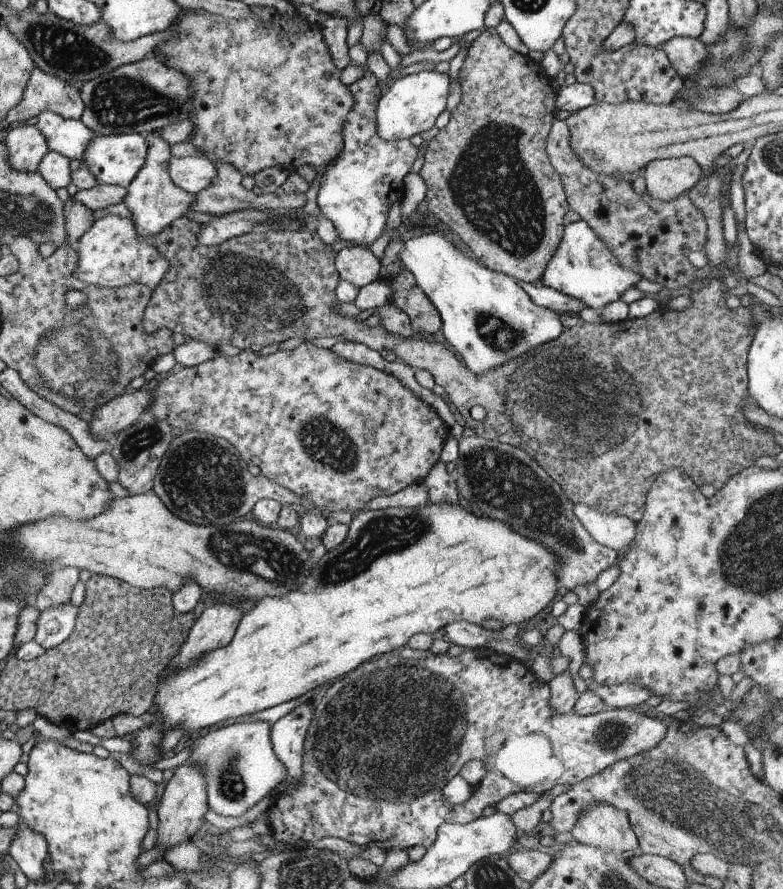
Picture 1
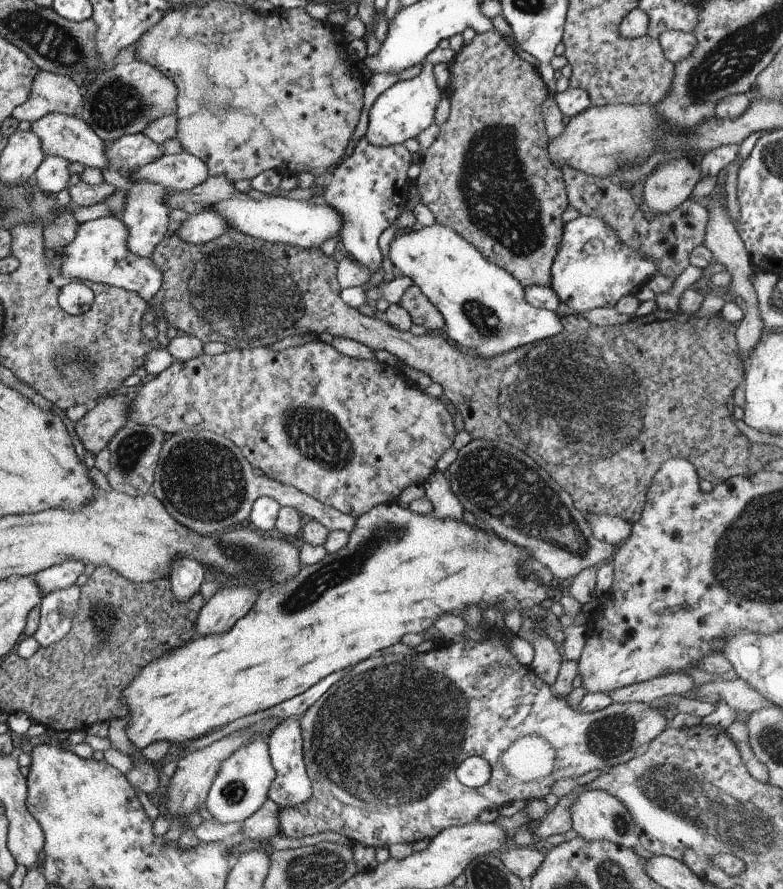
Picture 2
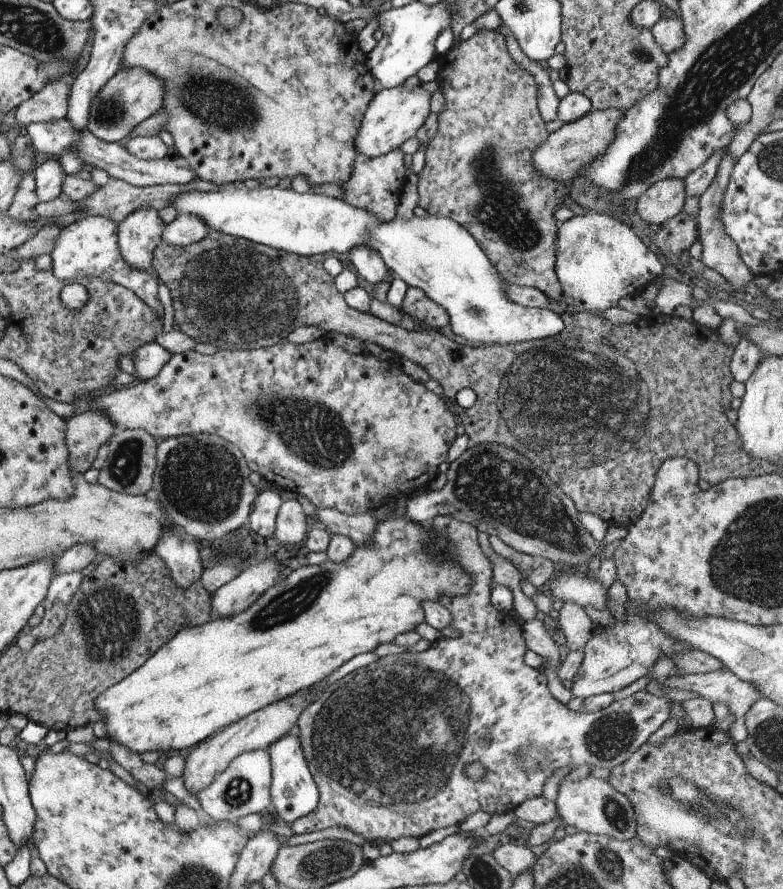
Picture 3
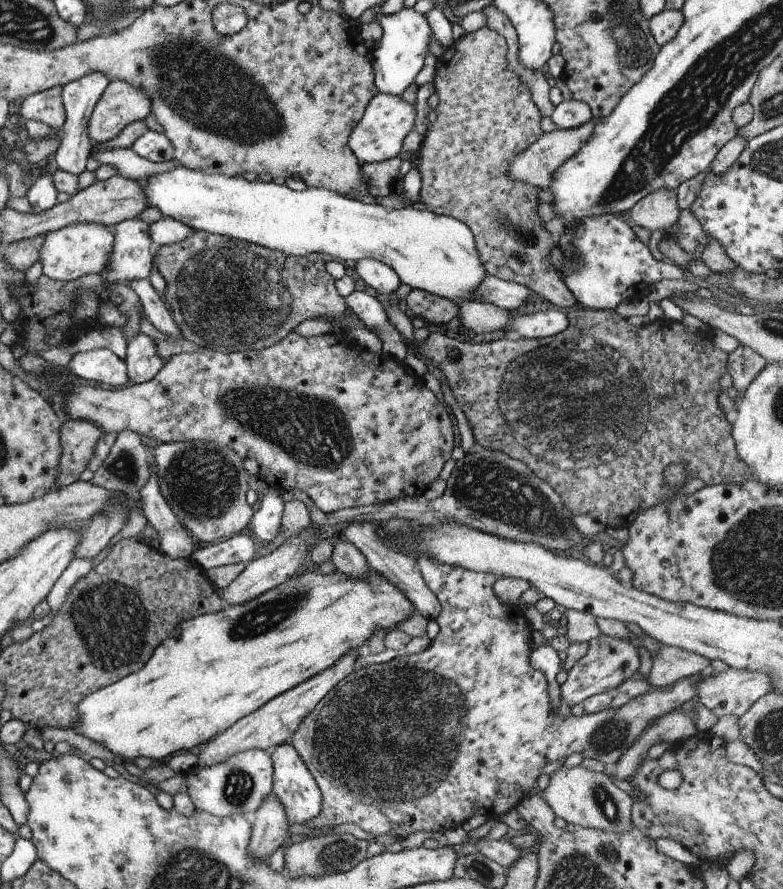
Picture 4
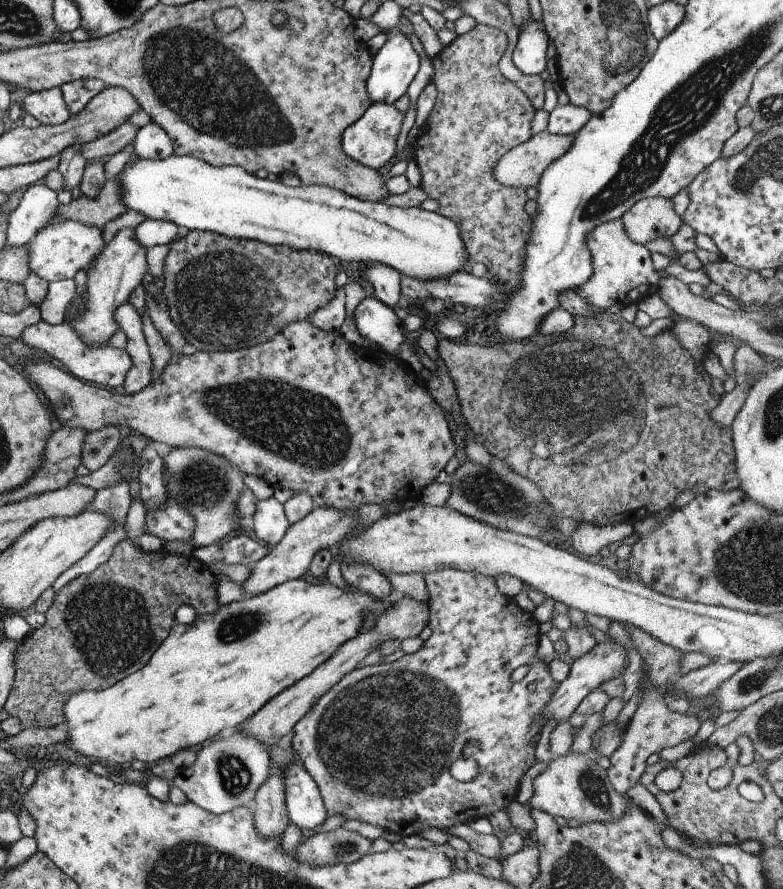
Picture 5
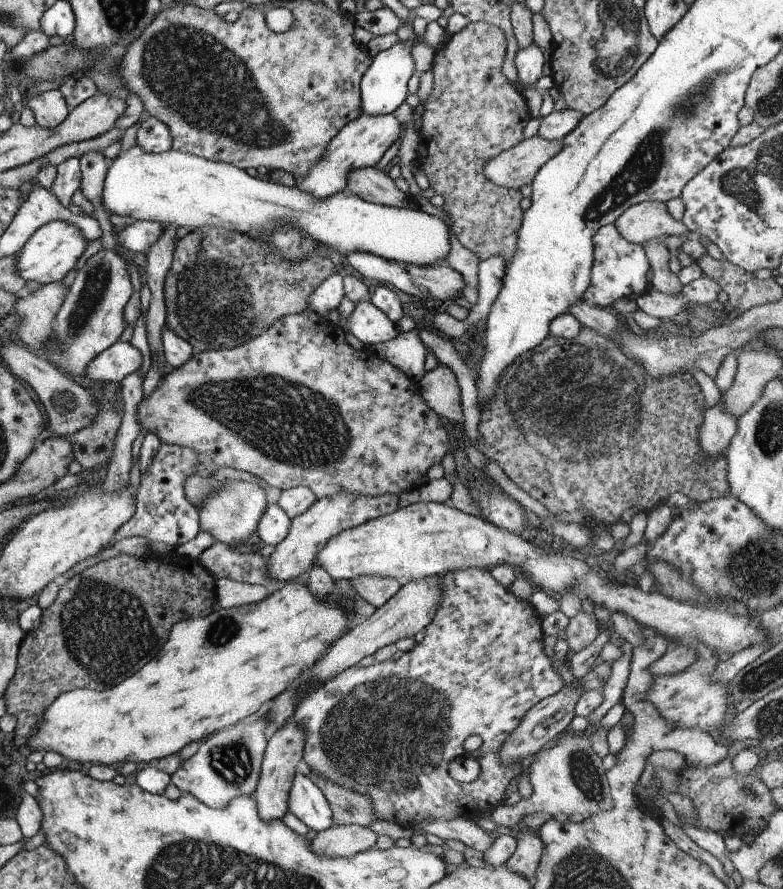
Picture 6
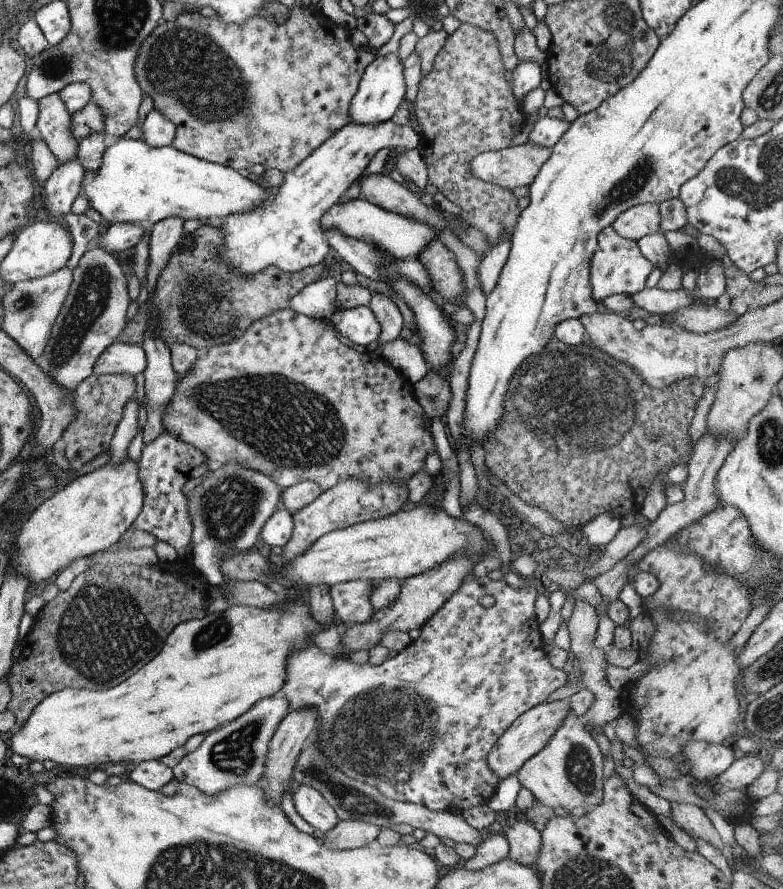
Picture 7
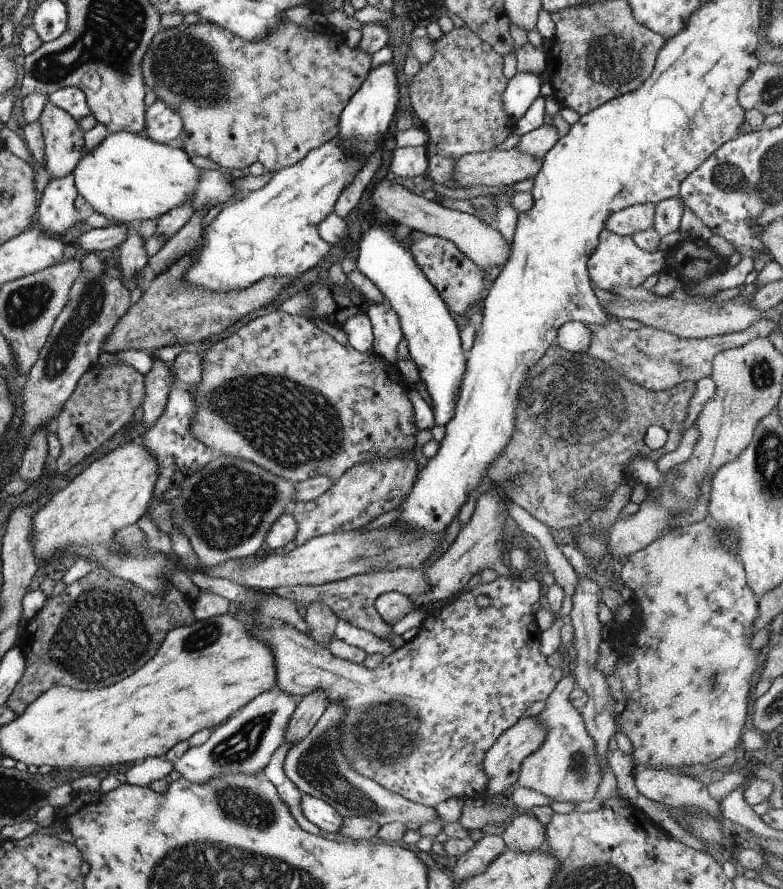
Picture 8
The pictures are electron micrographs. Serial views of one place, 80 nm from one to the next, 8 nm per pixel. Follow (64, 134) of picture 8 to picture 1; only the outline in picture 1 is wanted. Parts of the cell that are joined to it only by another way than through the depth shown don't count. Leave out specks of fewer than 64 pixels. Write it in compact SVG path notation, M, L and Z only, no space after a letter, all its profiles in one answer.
M34 66L19 102L5 113L4 119L7 124L22 124L41 111L51 111L61 118L77 120L83 109L79 88Z

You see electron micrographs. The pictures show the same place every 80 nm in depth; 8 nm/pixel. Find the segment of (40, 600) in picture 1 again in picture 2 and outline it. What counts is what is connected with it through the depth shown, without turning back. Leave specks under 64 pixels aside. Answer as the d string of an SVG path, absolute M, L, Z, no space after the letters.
M65 561L36 572L36 586L42 595L41 598L50 592L71 587L77 576L83 573L84 566L79 561Z

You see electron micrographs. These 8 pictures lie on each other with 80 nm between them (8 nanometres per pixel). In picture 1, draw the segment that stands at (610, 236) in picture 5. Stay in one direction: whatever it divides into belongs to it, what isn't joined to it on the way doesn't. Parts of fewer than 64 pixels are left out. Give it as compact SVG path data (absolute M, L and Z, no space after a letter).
M578 221L565 224L562 228L561 238L558 248L546 262L539 284L557 290L564 295L575 297L580 300L585 307L591 307L593 310L602 308L608 302L617 300L619 295L635 284L640 279L637 273L625 270L619 266L619 263L613 258L613 255L605 248L605 245L595 236L595 233L587 226L586 222Z

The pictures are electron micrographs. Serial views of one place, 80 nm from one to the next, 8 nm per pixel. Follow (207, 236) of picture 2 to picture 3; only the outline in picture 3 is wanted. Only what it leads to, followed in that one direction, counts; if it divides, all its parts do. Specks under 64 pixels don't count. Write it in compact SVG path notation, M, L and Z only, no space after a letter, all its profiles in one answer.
M181 213L164 226L161 242L169 245L190 245L200 241L210 230L198 216Z

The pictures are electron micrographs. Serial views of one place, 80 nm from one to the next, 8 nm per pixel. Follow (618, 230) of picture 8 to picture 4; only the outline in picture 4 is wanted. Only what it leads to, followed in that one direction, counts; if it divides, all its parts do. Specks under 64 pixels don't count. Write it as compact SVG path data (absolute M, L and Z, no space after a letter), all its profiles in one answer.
M660 188L638 200L629 212L630 219L637 226L649 232L660 230L663 234L671 230L680 215L677 206L676 189Z

